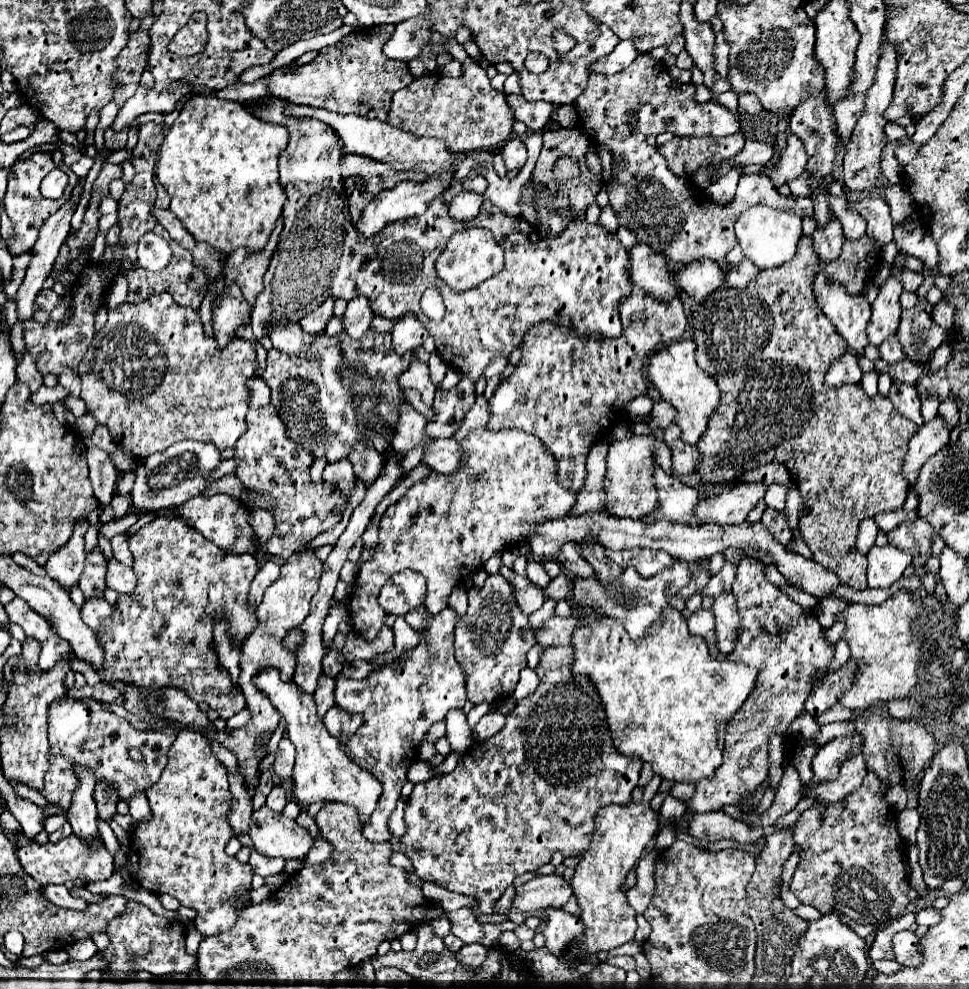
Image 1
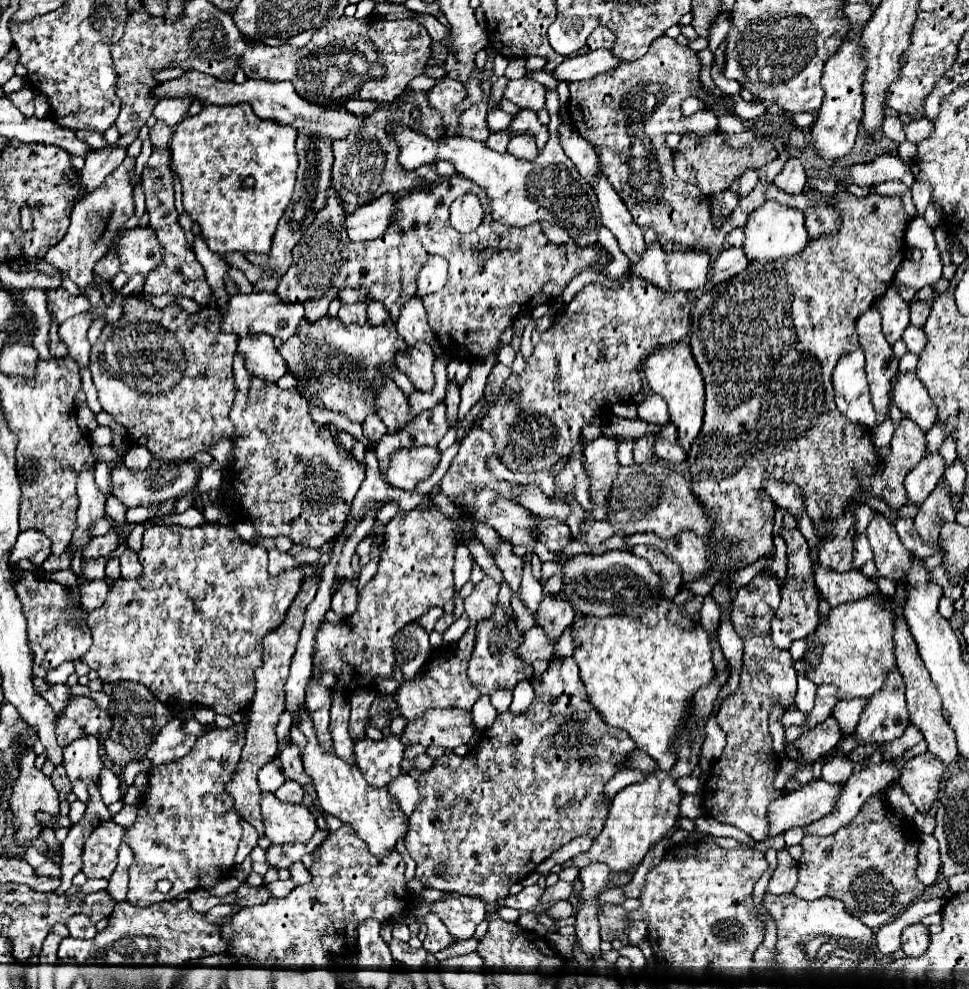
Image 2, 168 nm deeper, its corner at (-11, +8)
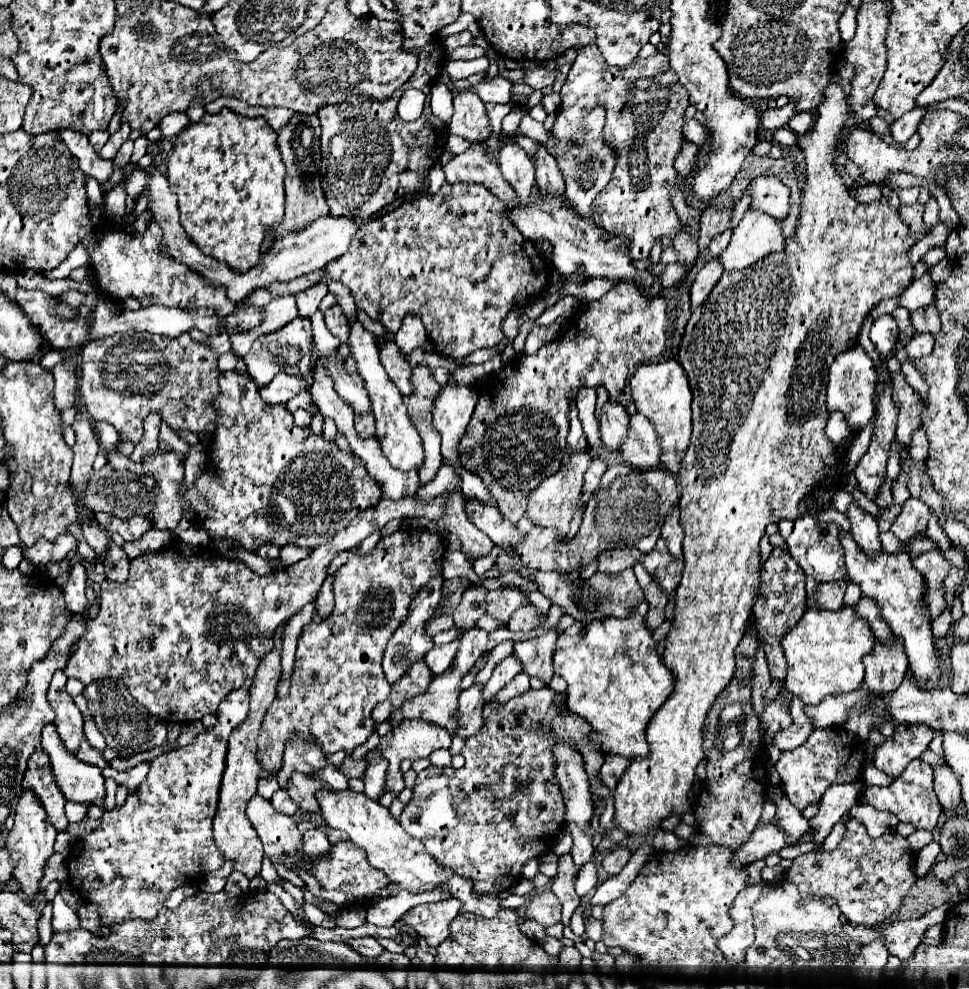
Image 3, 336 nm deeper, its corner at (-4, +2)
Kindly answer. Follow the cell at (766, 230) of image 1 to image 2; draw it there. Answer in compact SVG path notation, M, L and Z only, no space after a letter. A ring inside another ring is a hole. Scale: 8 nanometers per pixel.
M768 200L766 204L762 204L750 214L744 226L744 234L746 234L744 252L750 260L758 260L758 262L772 262L778 258L796 256L810 242L810 236L804 224L804 212L798 208L790 208L780 202L774 202L774 200Z

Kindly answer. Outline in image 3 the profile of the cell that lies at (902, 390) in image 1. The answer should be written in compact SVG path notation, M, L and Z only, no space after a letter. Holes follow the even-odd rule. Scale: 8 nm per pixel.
M903 374L891 376L891 400L895 402L899 410L897 418L897 440L905 446L909 446L911 436L917 428L921 428L921 414L925 410L919 396L913 392L913 388L905 382Z

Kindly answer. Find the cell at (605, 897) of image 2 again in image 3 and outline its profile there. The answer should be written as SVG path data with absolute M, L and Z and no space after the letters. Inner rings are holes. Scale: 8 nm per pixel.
M523 920L521 930L523 930L523 934L527 934L529 938L533 938L533 940L537 940L537 942L547 936L547 934L545 934L545 928L543 928L541 924L537 924L535 920Z

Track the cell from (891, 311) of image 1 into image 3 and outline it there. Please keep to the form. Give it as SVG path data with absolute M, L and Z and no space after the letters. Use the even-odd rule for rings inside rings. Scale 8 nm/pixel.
M885 316L873 322L871 326L871 342L881 356L889 356L897 344L897 322L893 316Z

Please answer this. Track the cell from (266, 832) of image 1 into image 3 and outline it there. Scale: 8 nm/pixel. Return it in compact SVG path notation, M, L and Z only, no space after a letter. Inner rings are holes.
M255 794L249 804L247 804L247 818L251 822L251 826L255 828L263 848L265 848L265 856L273 862L273 864L283 864L289 870L304 869L306 864L311 864L316 858L303 854L303 834L299 832L295 820L287 814L275 812L275 808L271 806L269 800L261 798L259 794Z

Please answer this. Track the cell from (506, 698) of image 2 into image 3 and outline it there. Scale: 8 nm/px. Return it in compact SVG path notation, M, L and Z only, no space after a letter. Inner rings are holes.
M521 672L521 674L517 674L503 690L499 690L499 694L497 694L497 702L505 702L505 700L511 700L513 696L519 696L519 694L523 694L523 692L527 692L529 690L529 678L525 678L525 674Z

